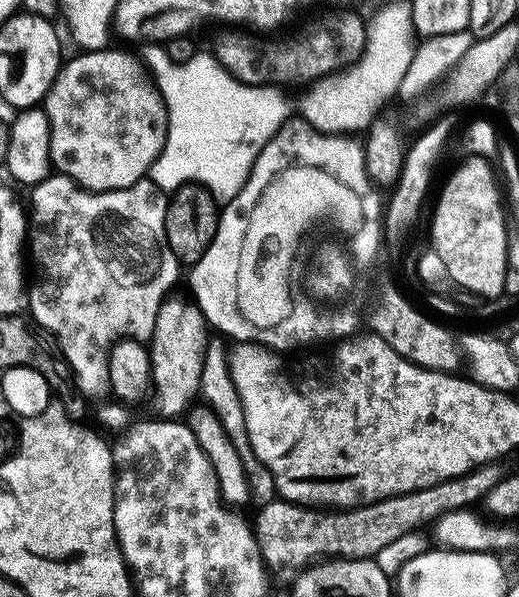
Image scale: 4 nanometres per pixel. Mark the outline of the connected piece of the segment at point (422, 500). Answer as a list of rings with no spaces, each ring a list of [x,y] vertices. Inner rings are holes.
[[[496,463],[479,465],[477,469],[472,469],[466,475],[451,477],[434,487],[394,495],[369,505],[355,505],[353,509],[333,509],[329,511],[324,507],[312,507],[308,512],[308,529],[304,529],[304,517],[300,517],[300,505],[296,509],[284,509],[284,513],[288,513],[288,517],[292,517],[292,521],[284,521],[284,537],[280,537],[280,533],[272,533],[272,525],[254,525],[256,542],[260,544],[260,549],[268,549],[268,559],[266,561],[280,561],[280,541],[284,541],[284,557],[288,557],[288,565],[298,565],[302,569],[315,559],[331,555],[372,559],[375,558],[378,551],[382,551],[382,547],[394,543],[394,539],[399,539],[401,535],[423,530],[425,528],[423,525],[431,526],[442,515],[453,513],[456,509],[475,506],[475,501],[476,504],[481,502],[487,496],[490,487],[499,483],[502,476],[500,467]]]

